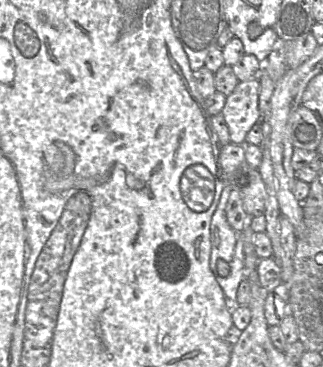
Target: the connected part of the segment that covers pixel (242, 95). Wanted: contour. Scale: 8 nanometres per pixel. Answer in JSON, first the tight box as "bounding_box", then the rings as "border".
{"bounding_box":[222,77,260,145],"border":[[[257,77],[239,82],[233,92],[226,97],[222,116],[229,130],[230,142],[243,145],[247,133],[259,122],[260,84]]]}

